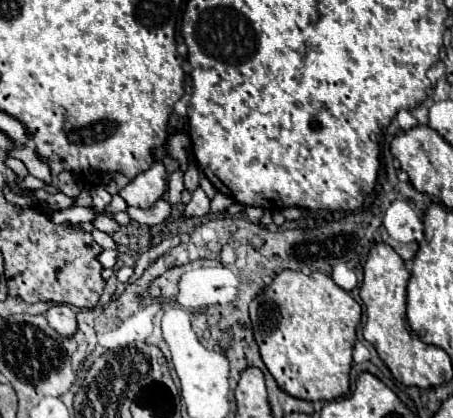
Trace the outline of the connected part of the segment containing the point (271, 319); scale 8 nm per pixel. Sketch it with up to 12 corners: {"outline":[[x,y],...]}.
{"outline":[[281,271],[249,303],[261,359],[305,401],[349,391],[361,307]]}

